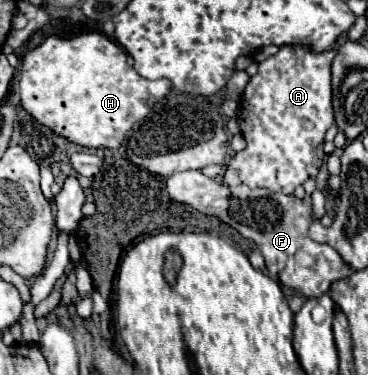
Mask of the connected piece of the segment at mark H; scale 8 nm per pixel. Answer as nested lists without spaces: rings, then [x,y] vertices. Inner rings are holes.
[[[89,32],[75,38],[59,38],[49,36],[41,46],[29,50],[23,56],[21,70],[19,70],[19,92],[21,92],[21,106],[43,126],[51,128],[55,134],[67,138],[73,144],[85,148],[119,148],[129,128],[145,118],[149,110],[169,94],[171,82],[161,80],[147,80],[135,72],[133,66],[127,64],[127,54],[121,46],[109,40],[105,34]]]

